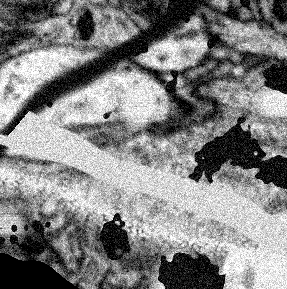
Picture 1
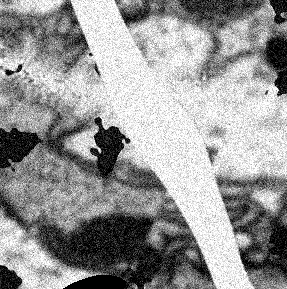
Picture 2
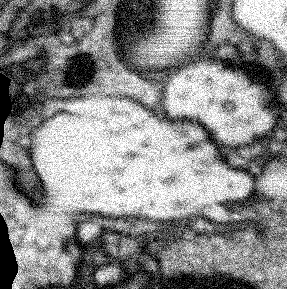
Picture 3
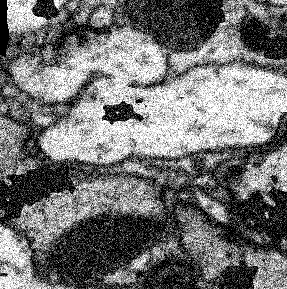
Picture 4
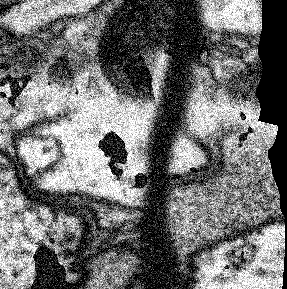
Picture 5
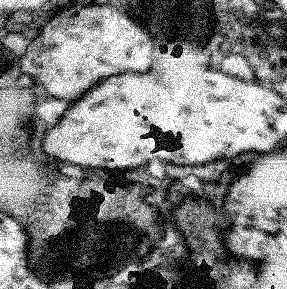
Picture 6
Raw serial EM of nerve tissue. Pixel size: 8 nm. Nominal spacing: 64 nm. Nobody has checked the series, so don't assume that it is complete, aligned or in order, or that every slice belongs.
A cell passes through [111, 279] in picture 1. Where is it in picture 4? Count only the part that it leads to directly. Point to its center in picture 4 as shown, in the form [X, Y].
[118, 278]

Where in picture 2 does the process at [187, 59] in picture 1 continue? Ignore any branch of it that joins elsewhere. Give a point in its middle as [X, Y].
[154, 50]

